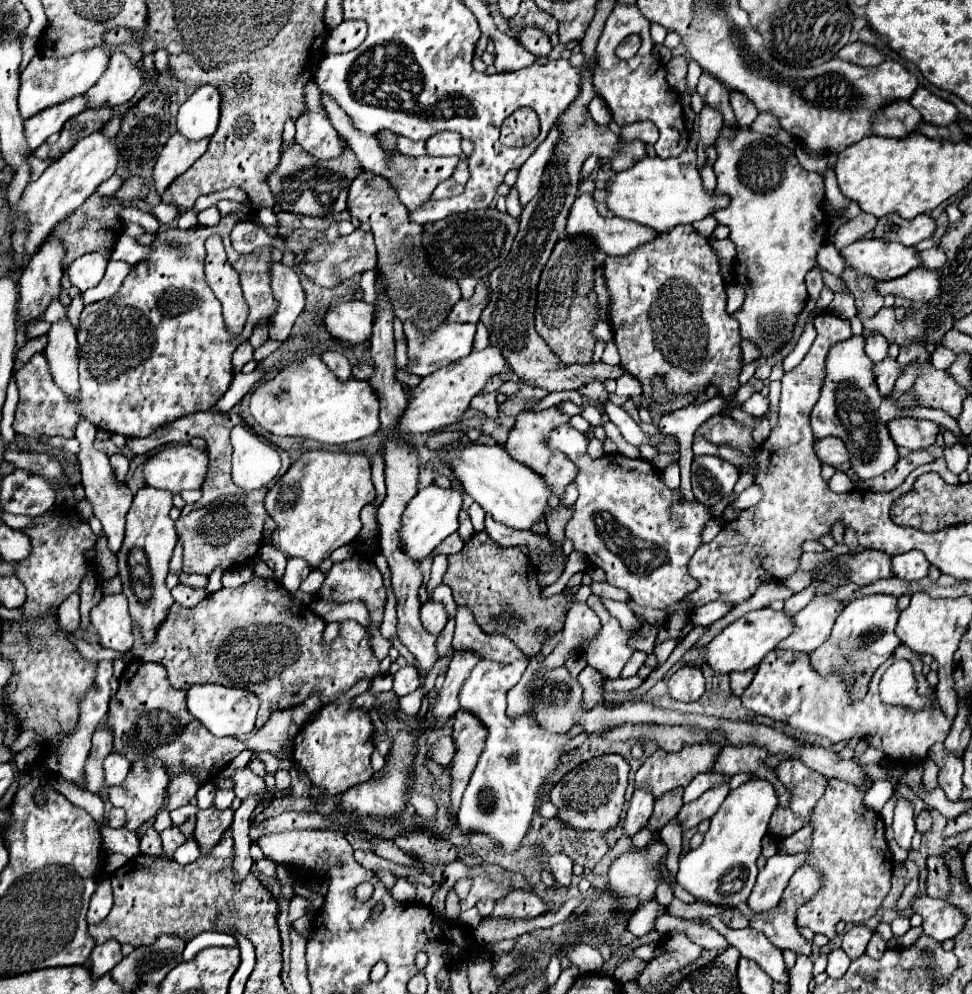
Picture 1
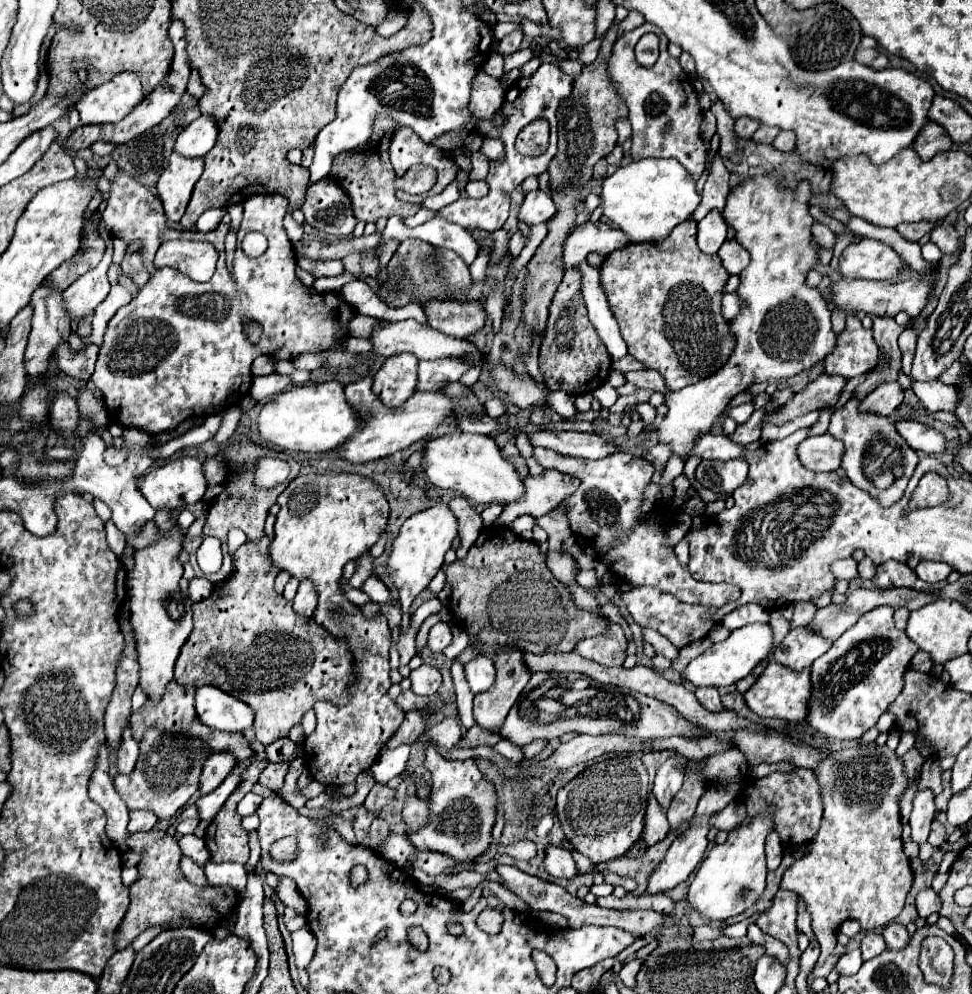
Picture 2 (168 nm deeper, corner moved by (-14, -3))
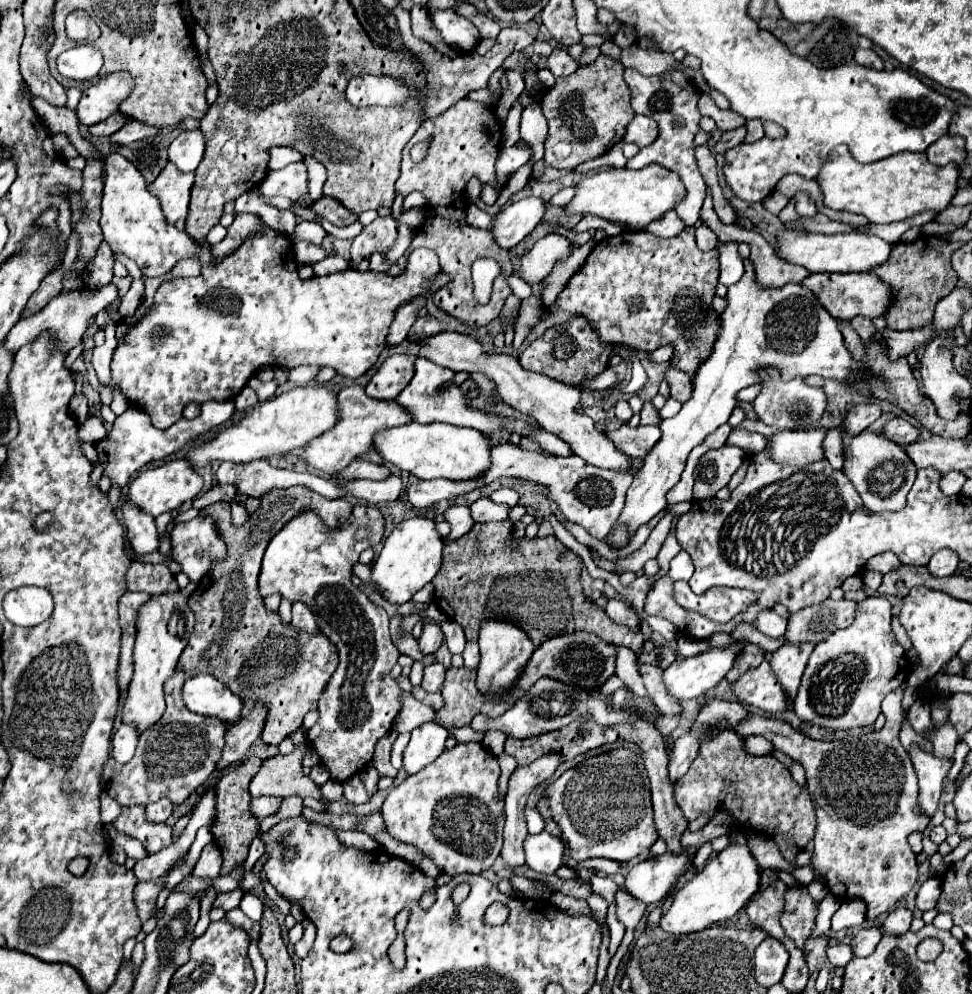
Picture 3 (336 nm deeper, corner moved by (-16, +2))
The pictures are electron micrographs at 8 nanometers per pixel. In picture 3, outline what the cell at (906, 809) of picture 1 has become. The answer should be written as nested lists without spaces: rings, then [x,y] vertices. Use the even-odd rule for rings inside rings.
[[[912,744],[908,754],[910,754],[910,760],[912,760],[916,776],[918,776],[920,808],[924,810],[924,814],[934,816],[940,794],[942,794],[942,782],[950,770],[952,762],[948,758],[934,756],[934,752],[922,750],[918,744]]]

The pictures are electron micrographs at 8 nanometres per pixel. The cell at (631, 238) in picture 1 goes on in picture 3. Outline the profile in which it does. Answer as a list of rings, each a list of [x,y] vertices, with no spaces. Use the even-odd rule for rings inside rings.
[[[548,234],[540,238],[530,250],[526,250],[520,256],[520,278],[526,280],[528,284],[544,280],[552,266],[568,256],[568,238],[560,234]]]

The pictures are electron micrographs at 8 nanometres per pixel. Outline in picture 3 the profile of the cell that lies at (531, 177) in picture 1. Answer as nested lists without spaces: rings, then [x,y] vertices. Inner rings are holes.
[[[526,196],[510,206],[504,206],[490,224],[490,232],[498,246],[510,250],[524,240],[544,216],[544,200]]]

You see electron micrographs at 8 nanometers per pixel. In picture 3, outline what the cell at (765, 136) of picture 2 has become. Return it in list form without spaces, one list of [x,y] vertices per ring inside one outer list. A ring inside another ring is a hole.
[[[748,120],[746,122],[746,130],[748,130],[746,142],[756,142],[756,140],[760,140],[764,136],[764,128],[762,128],[760,120]]]

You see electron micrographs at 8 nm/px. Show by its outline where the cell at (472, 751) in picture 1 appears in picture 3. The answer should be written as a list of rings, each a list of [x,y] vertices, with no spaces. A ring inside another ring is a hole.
[[[482,620],[480,622],[480,666],[478,666],[478,686],[484,694],[502,694],[516,682],[516,678],[522,674],[522,666],[526,666],[532,650],[536,648],[532,640],[526,636],[522,628],[516,624],[504,622],[504,620]]]

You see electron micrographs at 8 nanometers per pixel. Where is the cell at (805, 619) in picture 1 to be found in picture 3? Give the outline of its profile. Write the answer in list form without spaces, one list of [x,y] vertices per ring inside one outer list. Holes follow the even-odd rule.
[[[802,642],[796,646],[780,646],[770,660],[770,668],[772,674],[778,678],[788,702],[794,702],[798,686],[800,686],[800,678],[804,672],[804,666],[808,662],[808,654],[812,654],[814,644],[810,642]]]

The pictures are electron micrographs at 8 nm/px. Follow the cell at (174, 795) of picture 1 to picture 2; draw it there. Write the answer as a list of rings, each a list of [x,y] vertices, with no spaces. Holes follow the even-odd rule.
[[[212,753],[206,763],[204,763],[204,769],[200,773],[200,793],[206,795],[206,793],[212,793],[226,777],[228,773],[234,769],[236,761],[232,755],[228,753]]]

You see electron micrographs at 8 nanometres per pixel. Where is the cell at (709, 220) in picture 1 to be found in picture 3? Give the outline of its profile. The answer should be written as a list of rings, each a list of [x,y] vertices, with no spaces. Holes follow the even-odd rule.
[[[704,224],[700,228],[696,228],[696,240],[698,240],[698,248],[702,252],[714,250],[718,246],[718,238],[714,232],[710,232],[710,228],[706,228]]]

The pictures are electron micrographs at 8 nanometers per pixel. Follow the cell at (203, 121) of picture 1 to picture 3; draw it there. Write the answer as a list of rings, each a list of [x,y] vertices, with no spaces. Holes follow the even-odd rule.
[[[200,130],[182,132],[168,148],[168,160],[180,172],[194,172],[204,154],[204,136]]]

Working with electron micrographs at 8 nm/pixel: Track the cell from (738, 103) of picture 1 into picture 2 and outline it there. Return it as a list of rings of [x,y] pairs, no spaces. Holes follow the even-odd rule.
[[[738,117],[734,131],[738,131],[738,135],[742,135],[742,137],[752,137],[758,127],[760,127],[760,121],[750,119],[750,117]]]

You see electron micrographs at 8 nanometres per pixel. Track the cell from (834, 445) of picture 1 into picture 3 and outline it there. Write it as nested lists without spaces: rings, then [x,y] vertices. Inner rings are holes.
[[[824,428],[796,430],[796,432],[774,432],[768,438],[768,456],[778,464],[806,466],[824,458],[822,440],[826,436]]]

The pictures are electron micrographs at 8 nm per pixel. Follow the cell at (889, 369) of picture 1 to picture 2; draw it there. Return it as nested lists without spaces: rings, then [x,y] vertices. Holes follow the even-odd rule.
[[[898,381],[880,383],[870,395],[866,395],[860,409],[874,411],[878,415],[890,415],[902,403],[902,399],[904,399],[904,389],[900,387]]]

